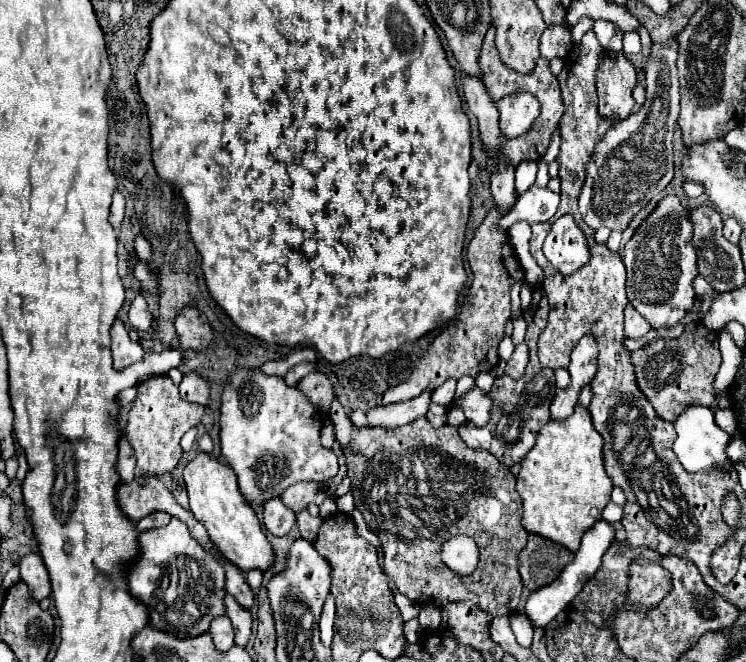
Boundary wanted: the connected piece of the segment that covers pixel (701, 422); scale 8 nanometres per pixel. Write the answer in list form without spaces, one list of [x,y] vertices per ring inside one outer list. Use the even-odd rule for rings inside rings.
[[[692,406],[692,408],[688,408],[688,412],[680,414],[680,418],[674,422],[674,428],[678,432],[678,438],[676,438],[676,442],[674,442],[672,448],[674,448],[680,464],[688,472],[710,470],[710,468],[716,468],[720,464],[726,464],[726,460],[730,460],[728,454],[726,454],[726,448],[730,444],[730,434],[724,432],[716,424],[712,408],[704,408],[704,406]]]

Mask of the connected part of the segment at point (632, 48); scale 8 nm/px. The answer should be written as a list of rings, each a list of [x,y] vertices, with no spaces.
[[[636,30],[624,34],[624,54],[638,54],[640,52],[640,34]]]

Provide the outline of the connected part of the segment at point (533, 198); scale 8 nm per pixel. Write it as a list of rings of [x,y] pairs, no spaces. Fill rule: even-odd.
[[[534,184],[528,188],[528,192],[518,196],[514,208],[506,214],[506,218],[502,218],[500,226],[510,228],[512,224],[522,220],[528,224],[546,222],[556,214],[558,204],[560,204],[560,194]]]

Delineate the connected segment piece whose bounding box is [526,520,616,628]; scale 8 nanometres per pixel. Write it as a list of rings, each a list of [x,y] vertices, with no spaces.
[[[600,520],[596,526],[592,526],[584,536],[582,536],[582,546],[576,552],[572,564],[568,564],[568,568],[564,568],[564,572],[548,586],[532,592],[532,596],[526,602],[526,616],[532,620],[532,626],[546,626],[552,618],[556,618],[562,610],[566,610],[566,606],[572,602],[572,598],[582,590],[582,586],[596,574],[596,570],[602,564],[602,556],[604,552],[612,546],[612,542],[616,540],[616,530],[610,522]]]

